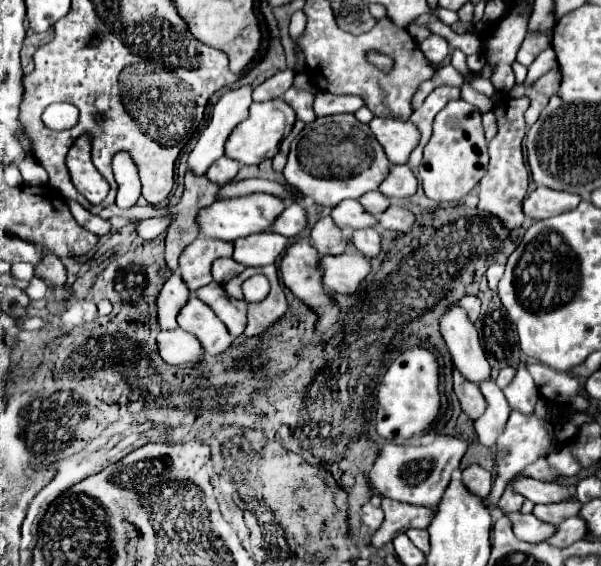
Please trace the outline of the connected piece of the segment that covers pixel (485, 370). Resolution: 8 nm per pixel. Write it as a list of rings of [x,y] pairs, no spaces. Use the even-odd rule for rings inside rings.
[[[454,302],[440,316],[440,334],[452,354],[456,368],[460,368],[468,380],[480,384],[482,380],[490,378],[490,366],[486,362],[484,348],[480,346],[478,332],[458,302]]]

